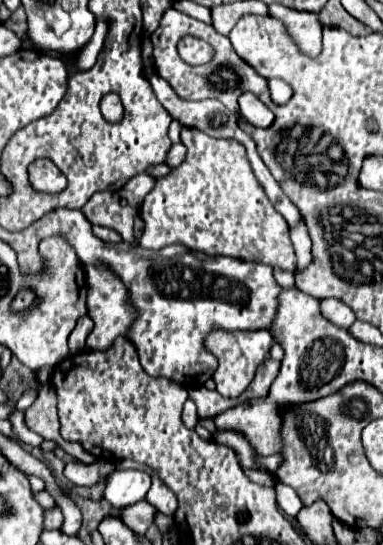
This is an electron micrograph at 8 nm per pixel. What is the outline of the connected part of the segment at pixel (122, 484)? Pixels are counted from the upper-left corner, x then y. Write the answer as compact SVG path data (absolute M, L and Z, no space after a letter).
M115 469L105 481L103 499L111 507L121 509L121 507L133 505L137 501L143 501L149 487L151 487L151 477L145 471Z

